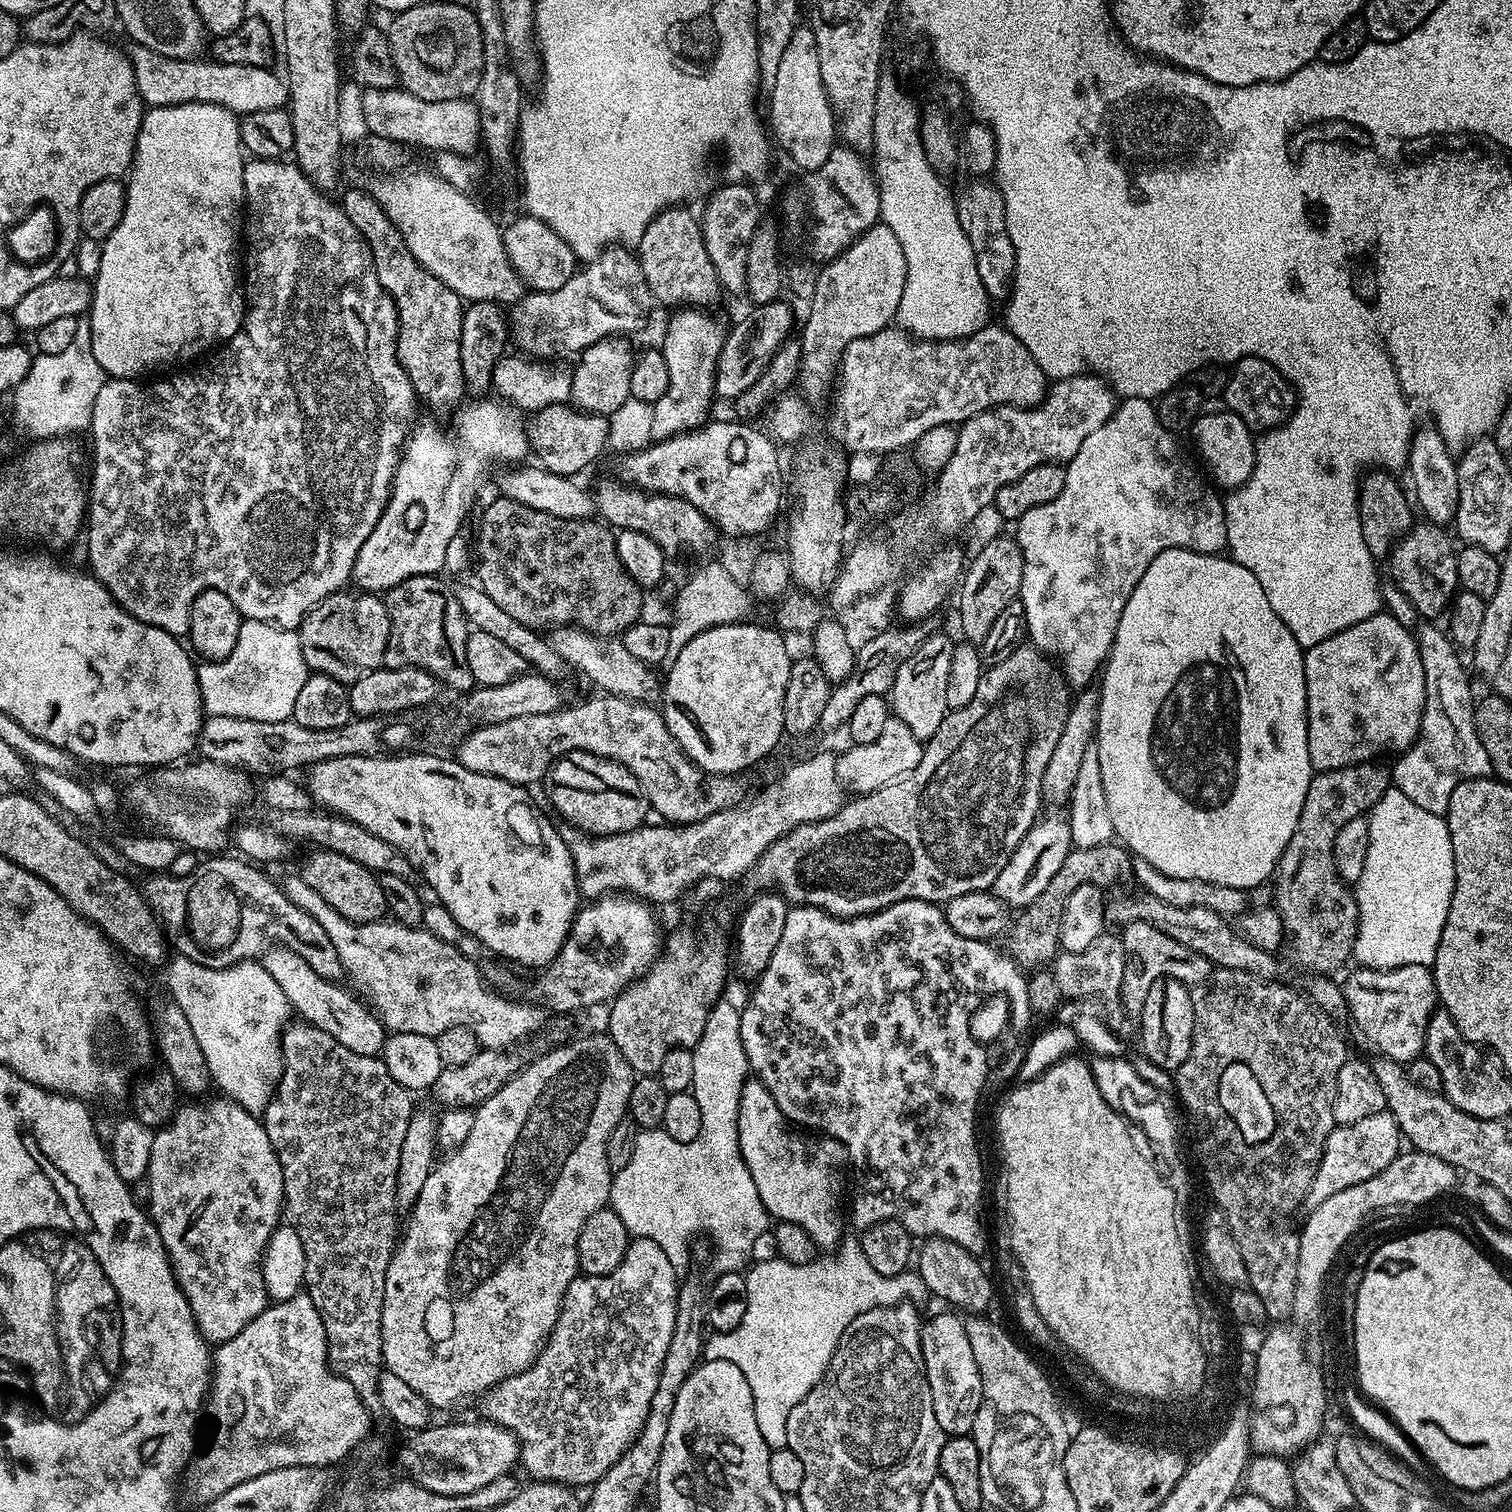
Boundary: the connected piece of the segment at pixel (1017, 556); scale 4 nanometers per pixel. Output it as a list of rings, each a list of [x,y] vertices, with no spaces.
[[[1011,535],[996,536],[988,540],[976,552],[976,557],[967,561],[964,575],[958,585],[958,597],[960,596],[960,628],[964,631],[963,639],[968,642],[982,642],[998,614],[1010,603],[1013,603],[1020,594],[1020,582],[1022,574],[1022,556],[1020,547]]]

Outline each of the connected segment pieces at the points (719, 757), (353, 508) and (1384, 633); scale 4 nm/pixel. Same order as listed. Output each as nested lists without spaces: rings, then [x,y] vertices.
[[[744,623],[719,624],[690,638],[686,646],[682,646],[682,650],[671,657],[667,665],[668,677],[662,680],[664,705],[659,705],[658,711],[664,717],[666,730],[670,730],[674,742],[678,742],[680,749],[705,774],[740,774],[743,768],[770,755],[780,736],[785,735],[782,698],[786,678],[790,676],[793,653],[788,653],[783,640],[785,637],[775,627],[763,628],[760,624]]]
[[[252,158],[252,159],[249,159],[249,160],[248,160],[248,161],[247,161],[247,163],[245,163],[245,166],[244,166],[244,202],[245,202],[245,205],[246,205],[246,244],[247,244],[247,240],[248,240],[248,272],[249,272],[249,274],[250,274],[250,275],[252,275],[252,276],[256,276],[256,285],[254,285],[254,286],[253,286],[253,288],[252,288],[252,289],[250,289],[250,290],[249,290],[249,292],[246,292],[246,307],[245,307],[245,309],[244,309],[244,321],[243,321],[243,322],[242,322],[242,326],[241,326],[241,327],[240,327],[240,329],[239,329],[239,330],[237,330],[237,331],[236,331],[236,332],[235,332],[235,334],[234,334],[234,335],[233,335],[233,336],[231,336],[231,338],[230,338],[230,339],[228,339],[228,341],[227,341],[227,342],[226,342],[226,343],[225,343],[225,344],[224,344],[224,345],[223,345],[223,347],[221,347],[221,348],[220,348],[220,349],[219,349],[219,350],[216,350],[216,351],[213,351],[213,352],[212,352],[212,353],[211,353],[211,355],[209,355],[209,356],[208,356],[208,357],[207,357],[207,359],[205,359],[205,360],[204,360],[204,361],[203,361],[203,362],[200,362],[200,363],[204,363],[204,362],[205,362],[205,364],[200,364],[200,363],[197,363],[197,364],[196,364],[196,365],[195,365],[195,366],[192,366],[192,367],[196,367],[196,366],[197,366],[197,368],[192,368],[192,367],[189,367],[189,368],[188,368],[188,369],[187,369],[187,370],[180,370],[180,371],[177,371],[177,372],[180,372],[180,373],[178,373],[178,374],[177,374],[177,376],[172,376],[172,377],[170,377],[170,378],[169,378],[169,380],[156,380],[156,381],[154,381],[154,382],[153,382],[153,384],[144,384],[144,383],[148,383],[148,382],[141,382],[141,381],[140,381],[140,380],[139,380],[139,379],[135,379],[135,380],[118,380],[118,379],[115,379],[115,378],[108,378],[108,379],[105,379],[105,381],[104,381],[104,385],[103,385],[103,386],[102,386],[102,390],[98,390],[98,398],[94,398],[94,414],[93,414],[93,415],[92,415],[92,426],[91,426],[91,429],[90,429],[90,435],[92,435],[92,484],[91,484],[91,480],[90,480],[90,487],[89,487],[89,488],[88,488],[88,489],[87,489],[87,492],[86,492],[86,495],[87,495],[87,497],[88,497],[88,507],[87,507],[87,509],[86,509],[86,536],[87,536],[87,532],[88,532],[88,564],[89,564],[89,566],[88,566],[88,565],[87,565],[87,567],[88,567],[88,568],[89,568],[89,569],[90,569],[90,572],[91,572],[91,575],[93,575],[93,576],[95,576],[95,577],[96,577],[96,579],[97,579],[97,580],[100,580],[100,581],[101,581],[101,582],[102,582],[102,586],[106,586],[106,590],[110,590],[110,594],[111,594],[111,595],[112,595],[112,597],[113,597],[113,598],[115,598],[115,600],[117,600],[117,602],[118,602],[118,603],[120,603],[120,607],[122,607],[122,608],[125,608],[125,610],[126,610],[126,611],[128,611],[128,612],[129,612],[129,614],[130,614],[130,615],[131,615],[131,616],[133,616],[133,617],[134,617],[134,618],[138,618],[138,619],[139,619],[139,620],[141,620],[141,621],[142,621],[142,622],[146,622],[146,623],[147,623],[147,624],[149,624],[149,625],[150,625],[150,626],[154,626],[154,627],[155,627],[155,628],[161,628],[161,629],[162,629],[162,630],[166,630],[166,631],[167,631],[167,632],[169,632],[169,634],[170,634],[170,635],[172,635],[172,636],[174,636],[174,637],[177,637],[177,638],[184,638],[184,637],[187,637],[187,635],[188,635],[188,627],[189,627],[189,626],[190,626],[190,610],[191,610],[191,609],[192,609],[192,603],[193,603],[193,602],[194,602],[194,598],[198,598],[198,594],[202,594],[202,593],[203,593],[203,592],[204,592],[204,591],[205,591],[205,590],[206,590],[206,589],[208,589],[208,588],[217,588],[217,589],[218,589],[218,590],[219,590],[219,591],[220,591],[220,592],[221,592],[221,593],[222,593],[222,594],[226,594],[226,598],[230,598],[230,602],[234,602],[234,606],[235,606],[235,607],[236,607],[236,608],[237,608],[237,610],[239,610],[239,612],[240,612],[240,615],[241,615],[241,617],[243,617],[243,619],[244,619],[244,620],[257,620],[257,621],[258,621],[258,622],[266,622],[266,623],[267,623],[267,624],[273,624],[273,625],[274,625],[274,626],[278,626],[278,627],[279,627],[279,628],[291,628],[291,629],[293,629],[293,630],[296,630],[296,629],[299,629],[299,627],[300,627],[300,623],[301,623],[301,622],[303,622],[303,620],[304,620],[304,615],[306,615],[306,614],[307,614],[307,613],[308,613],[308,612],[309,612],[309,610],[310,610],[310,609],[312,609],[312,608],[313,608],[313,607],[314,607],[314,606],[318,606],[318,605],[319,605],[319,604],[321,604],[321,603],[322,603],[322,601],[323,601],[323,600],[324,600],[324,599],[326,599],[326,597],[328,597],[328,596],[331,596],[331,595],[332,595],[332,593],[334,593],[334,592],[338,592],[338,591],[341,591],[341,589],[343,589],[343,588],[344,588],[344,587],[345,587],[345,585],[347,585],[347,584],[348,584],[348,583],[349,583],[349,581],[351,581],[351,579],[352,579],[352,567],[353,567],[353,566],[354,566],[354,562],[355,562],[355,561],[356,561],[356,559],[357,559],[357,558],[358,558],[358,550],[362,550],[362,542],[366,542],[366,538],[370,538],[370,530],[374,530],[374,526],[378,526],[378,518],[379,518],[379,517],[380,517],[380,516],[381,516],[381,514],[382,514],[382,513],[384,513],[384,508],[385,508],[385,506],[387,506],[387,505],[388,505],[388,495],[390,495],[390,494],[391,494],[391,492],[392,492],[392,479],[393,479],[393,478],[394,478],[394,474],[395,474],[395,473],[396,473],[396,467],[397,467],[397,466],[398,466],[398,462],[399,462],[399,461],[400,461],[400,454],[401,454],[401,451],[402,451],[402,449],[403,449],[403,447],[404,447],[404,442],[405,442],[405,440],[407,440],[407,439],[408,439],[408,433],[409,433],[409,431],[410,431],[410,425],[411,425],[411,424],[412,424],[412,423],[413,423],[413,420],[414,420],[414,417],[412,417],[412,415],[414,415],[414,414],[415,414],[415,412],[416,412],[416,404],[417,404],[417,405],[418,405],[418,397],[417,397],[417,394],[416,394],[416,392],[415,392],[415,390],[414,390],[414,389],[413,389],[413,388],[412,388],[412,383],[411,383],[411,382],[410,382],[410,378],[406,378],[406,370],[402,370],[402,366],[401,366],[401,365],[400,365],[400,359],[399,359],[399,358],[397,358],[397,356],[396,356],[396,335],[398,335],[398,334],[399,334],[399,332],[400,332],[400,323],[399,323],[399,322],[398,322],[398,318],[397,318],[397,317],[396,317],[396,303],[395,303],[395,302],[393,302],[393,300],[392,300],[392,299],[391,299],[391,298],[390,298],[390,296],[389,296],[389,294],[388,294],[388,292],[387,292],[387,290],[385,290],[385,289],[384,289],[384,287],[383,287],[383,286],[382,286],[382,282],[378,282],[378,274],[377,274],[377,273],[376,273],[376,271],[375,271],[375,270],[374,270],[374,266],[373,266],[373,265],[372,265],[372,255],[371,255],[371,254],[370,254],[370,250],[369,250],[369,249],[368,249],[368,244],[367,244],[367,243],[366,243],[366,241],[365,241],[365,240],[364,240],[364,239],[363,239],[363,238],[362,238],[362,234],[358,234],[358,230],[357,230],[357,229],[356,229],[356,227],[355,227],[355,226],[354,226],[354,222],[350,222],[350,218],[346,218],[346,214],[345,214],[345,213],[344,213],[344,209],[343,209],[343,207],[341,207],[341,205],[340,205],[340,204],[339,204],[339,203],[336,203],[336,204],[331,204],[331,202],[330,202],[330,201],[328,201],[328,200],[327,200],[327,198],[329,198],[329,197],[328,197],[328,196],[327,196],[327,195],[325,195],[325,193],[324,193],[324,192],[323,192],[323,191],[321,191],[321,190],[319,190],[319,189],[318,189],[318,188],[316,188],[316,187],[315,187],[315,185],[313,185],[313,184],[312,184],[312,183],[311,183],[311,181],[309,181],[309,180],[308,180],[308,178],[307,178],[307,175],[306,175],[306,174],[305,174],[305,173],[304,173],[304,172],[303,172],[303,170],[301,170],[301,168],[299,168],[299,167],[297,167],[297,165],[296,165],[296,164],[295,164],[295,163],[292,163],[292,162],[289,162],[289,164],[284,164],[284,163],[288,163],[288,162],[285,162],[285,161],[284,161],[284,160],[283,160],[283,159],[279,159],[279,160],[258,160],[258,159],[255,159],[255,158]]]
[[[1377,614],[1318,642],[1313,648],[1304,653],[1304,673],[1306,674],[1306,706],[1308,707],[1308,749],[1310,750],[1310,762],[1316,772],[1329,772],[1345,768],[1351,764],[1363,764],[1380,758],[1383,752],[1396,752],[1403,754],[1411,748],[1420,732],[1420,723],[1424,713],[1426,702],[1426,678],[1422,674],[1422,658],[1418,654],[1416,637],[1406,626],[1389,614]]]

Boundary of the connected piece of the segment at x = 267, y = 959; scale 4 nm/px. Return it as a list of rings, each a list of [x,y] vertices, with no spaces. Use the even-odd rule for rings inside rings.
[[[279,946],[269,947],[263,953],[262,963],[270,974],[270,978],[274,978],[274,982],[278,982],[278,986],[282,986],[282,994],[286,994],[291,1011],[295,1015],[297,1012],[300,1015],[297,1017],[303,1023],[312,1024],[318,1030],[326,1030],[326,1034],[330,1034],[338,1042],[342,1042],[342,1046],[346,1046],[348,1050],[354,1050],[356,1054],[366,1054],[367,1056],[381,1055],[386,1039],[384,1023],[380,1021],[380,1017],[376,1015],[375,1011],[359,995],[356,995],[357,997],[351,996],[343,988],[343,983],[327,980],[322,974],[318,974],[318,970],[314,970],[314,966],[310,966],[310,962],[306,962],[306,958],[294,954],[294,950],[290,950],[289,948],[281,948]]]

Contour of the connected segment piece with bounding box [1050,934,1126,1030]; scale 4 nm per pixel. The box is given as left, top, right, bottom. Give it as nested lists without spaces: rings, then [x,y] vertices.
[[[1105,934],[1094,938],[1086,950],[1077,952],[1061,951],[1051,961],[1050,970],[1054,974],[1054,982],[1058,982],[1060,996],[1068,1000],[1082,1000],[1091,998],[1093,1001],[1112,1000],[1103,1006],[1102,1012],[1106,1017],[1107,1025],[1113,1030],[1120,1030],[1126,1024],[1124,1007],[1120,1004],[1120,987],[1122,974],[1126,963],[1126,946],[1120,941],[1119,935]]]

